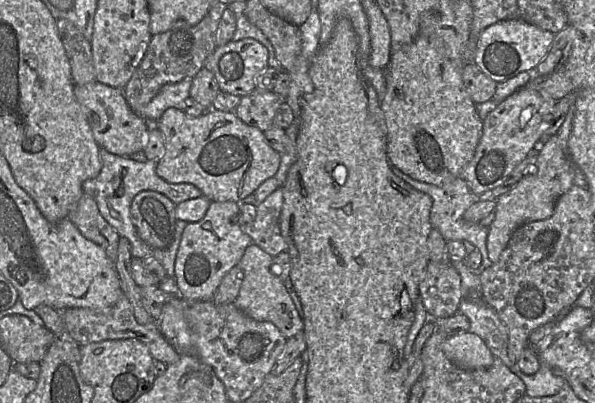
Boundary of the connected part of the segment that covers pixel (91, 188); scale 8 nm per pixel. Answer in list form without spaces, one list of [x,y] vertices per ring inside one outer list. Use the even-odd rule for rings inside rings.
[[[100,148],[99,157],[102,163],[101,171],[95,178],[83,183],[83,192],[94,198],[101,216],[118,232],[120,237],[126,238],[129,241],[132,258],[143,260],[147,257],[153,257],[162,264],[166,271],[166,276],[174,277],[174,263],[176,260],[177,250],[182,232],[188,222],[180,220],[176,221],[173,241],[166,249],[152,248],[144,243],[138,236],[132,223],[130,206],[135,195],[146,190],[158,192],[169,198],[176,205],[183,201],[203,196],[202,192],[192,184],[168,183],[160,178],[156,174],[157,161],[155,160],[139,162],[129,157],[112,154],[102,148]]]

